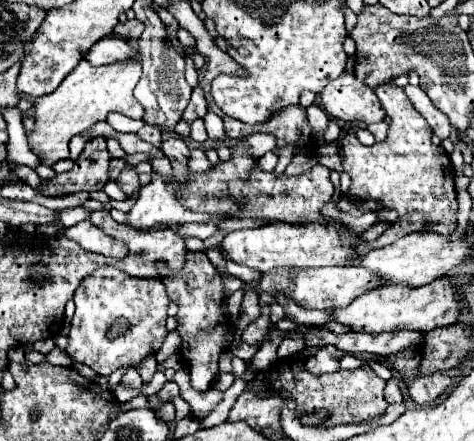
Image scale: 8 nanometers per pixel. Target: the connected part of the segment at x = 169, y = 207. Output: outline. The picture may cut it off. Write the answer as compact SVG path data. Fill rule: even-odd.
M156 172L152 174L152 182L140 188L136 204L130 212L126 212L126 226L138 232L150 232L156 224L186 224L186 222L208 222L212 216L188 212L176 204L176 196L168 192L168 186Z

